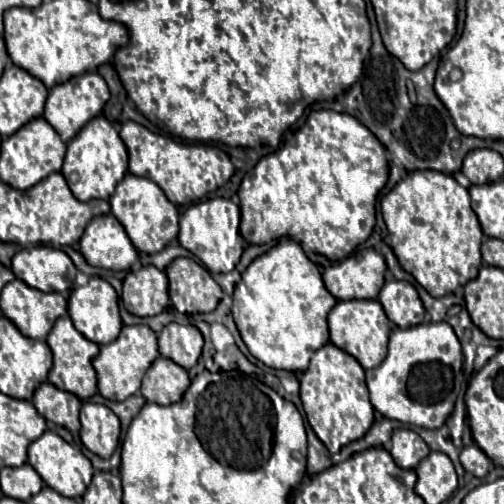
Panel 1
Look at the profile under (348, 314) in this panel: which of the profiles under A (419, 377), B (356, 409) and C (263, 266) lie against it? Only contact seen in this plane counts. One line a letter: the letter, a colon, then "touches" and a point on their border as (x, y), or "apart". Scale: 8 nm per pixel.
A: touches (387, 350)
B: touches (348, 353)
C: touches (327, 321)

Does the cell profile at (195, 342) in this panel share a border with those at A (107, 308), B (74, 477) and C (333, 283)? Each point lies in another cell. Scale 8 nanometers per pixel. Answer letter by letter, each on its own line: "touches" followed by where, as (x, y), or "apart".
A: apart
B: apart
C: apart

